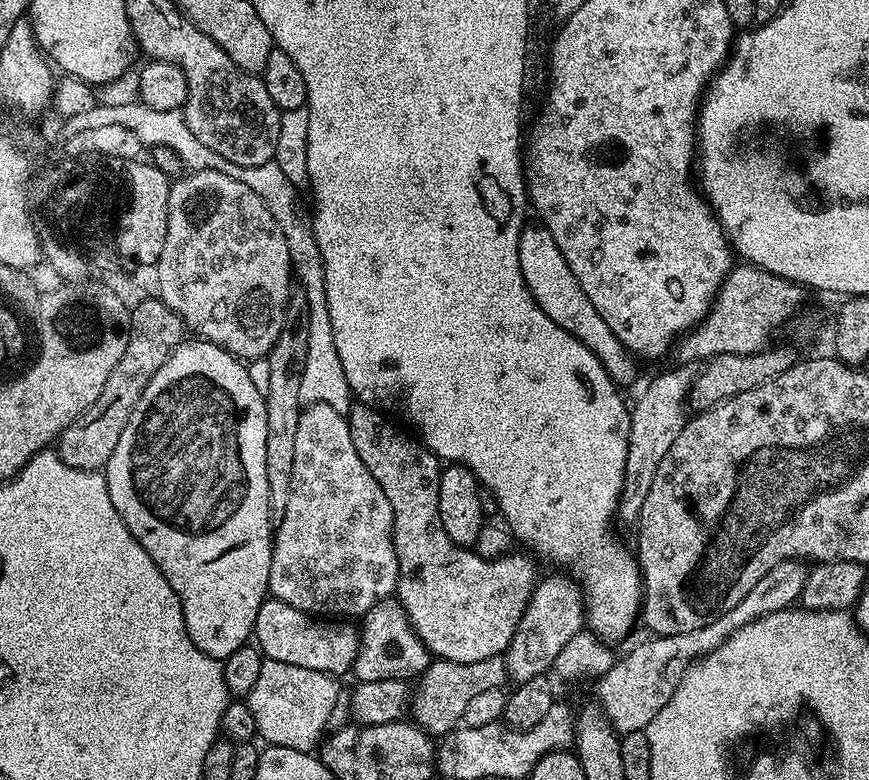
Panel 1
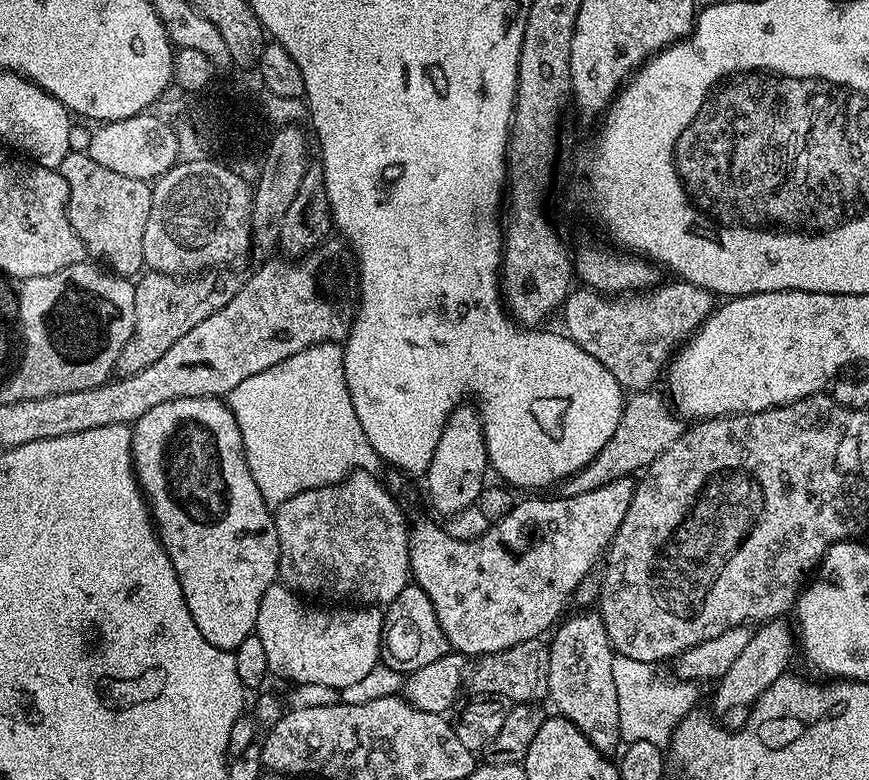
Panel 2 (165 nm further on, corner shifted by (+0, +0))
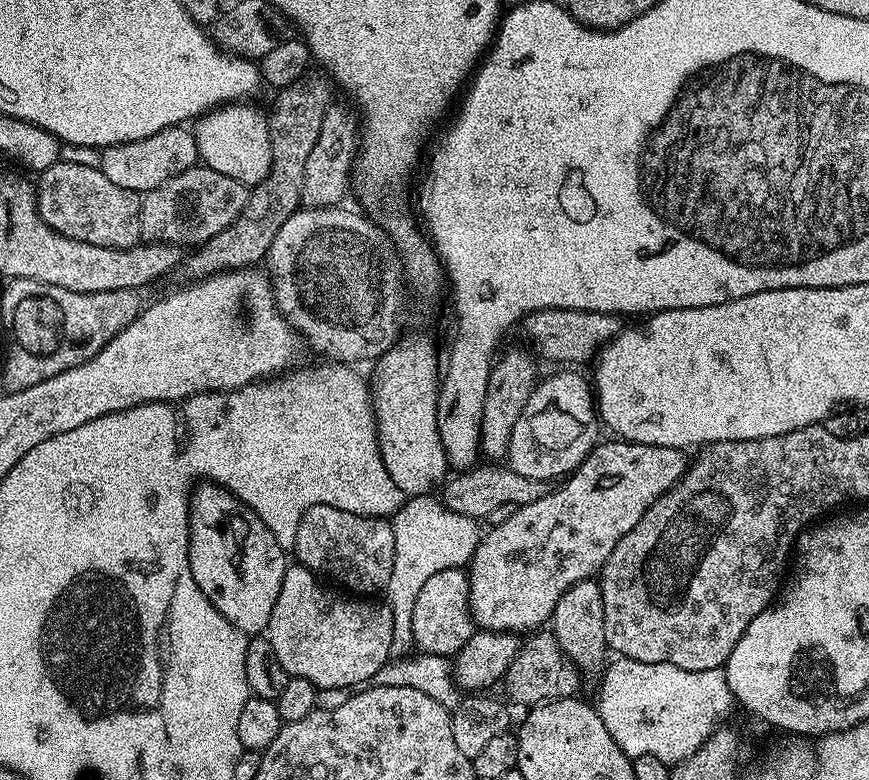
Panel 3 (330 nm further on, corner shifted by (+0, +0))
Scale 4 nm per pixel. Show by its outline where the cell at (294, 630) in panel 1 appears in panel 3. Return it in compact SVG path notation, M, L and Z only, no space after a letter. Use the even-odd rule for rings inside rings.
M289 563L284 569L284 580L280 584L274 610L270 610L270 622L266 629L266 638L270 646L274 646L274 655L278 657L278 662L282 662L282 670L286 670L289 676L314 682L317 690L330 687L352 690L367 685L392 656L390 638L394 638L394 614L391 606L378 601L376 598L353 598L343 591L333 590L309 568Z

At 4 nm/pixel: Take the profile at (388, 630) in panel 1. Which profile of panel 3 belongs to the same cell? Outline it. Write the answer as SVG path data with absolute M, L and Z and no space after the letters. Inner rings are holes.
M464 568L438 570L438 574L433 574L423 584L422 590L418 590L418 598L414 598L415 647L429 656L452 658L462 650L462 646L466 646L466 642L470 642L473 631L467 571Z

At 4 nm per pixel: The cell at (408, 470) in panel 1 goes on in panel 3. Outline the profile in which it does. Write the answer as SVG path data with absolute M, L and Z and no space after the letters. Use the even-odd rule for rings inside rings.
M611 439L605 444L604 441L597 443L576 471L561 483L565 483L561 488L553 487L552 492L546 494L546 498L538 498L538 502L519 505L507 513L509 516L497 528L483 533L466 568L472 619L477 629L517 634L532 634L543 629L552 619L558 598L562 598L574 582L593 579L610 554L614 554L614 546L638 526L638 518L642 518L662 494L670 491L688 469L689 457L684 457L687 455L681 449Z

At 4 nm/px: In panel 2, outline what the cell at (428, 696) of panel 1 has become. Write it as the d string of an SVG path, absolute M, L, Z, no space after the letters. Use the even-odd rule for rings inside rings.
M543 639L527 640L518 642L518 646L479 657L471 665L466 677L466 688L480 698L499 698L512 704L540 702L548 695L549 670L548 644Z

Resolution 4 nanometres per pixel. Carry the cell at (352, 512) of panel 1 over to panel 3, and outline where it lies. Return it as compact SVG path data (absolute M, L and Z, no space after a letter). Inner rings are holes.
M311 506L298 523L294 555L295 563L309 568L321 578L327 578L333 585L357 597L372 598L387 589L390 574L394 570L394 530L387 519L378 516L350 514L346 510L335 509L334 506Z

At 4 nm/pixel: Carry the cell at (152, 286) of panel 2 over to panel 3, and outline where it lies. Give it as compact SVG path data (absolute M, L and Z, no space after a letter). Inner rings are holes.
M309 70L302 78L298 78L298 82L290 82L290 86L275 93L272 112L267 113L272 155L270 174L266 174L264 181L249 191L246 206L232 224L226 226L222 234L214 234L214 238L199 245L193 251L196 253L183 261L185 281L195 282L213 276L216 272L229 272L231 268L250 268L259 265L267 257L278 230L301 207L306 158L318 139L318 133L322 131L322 118L326 118L326 110L334 102L332 92L333 81L323 71Z

